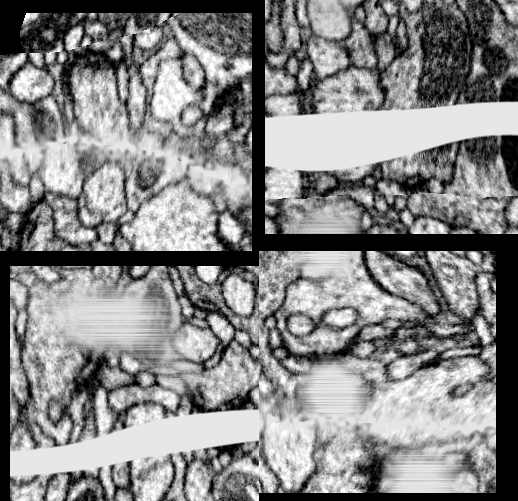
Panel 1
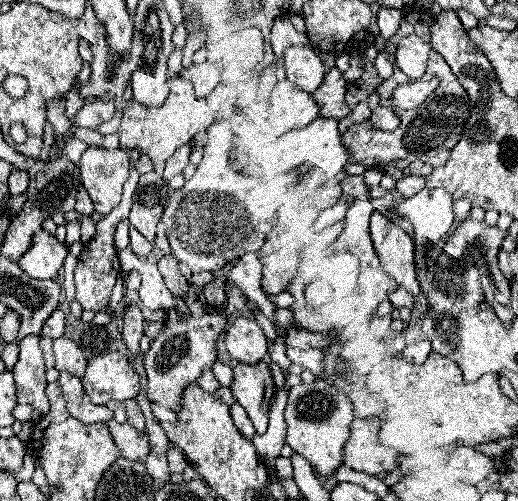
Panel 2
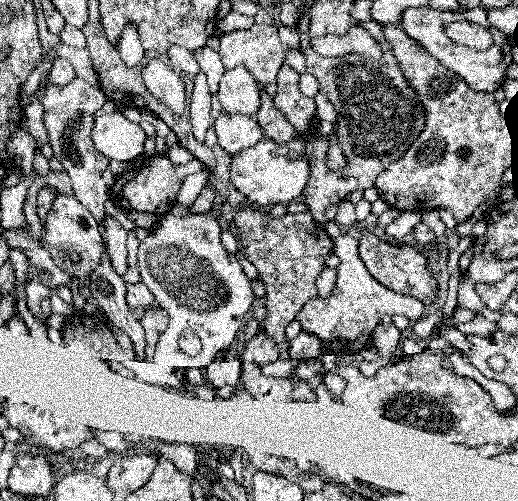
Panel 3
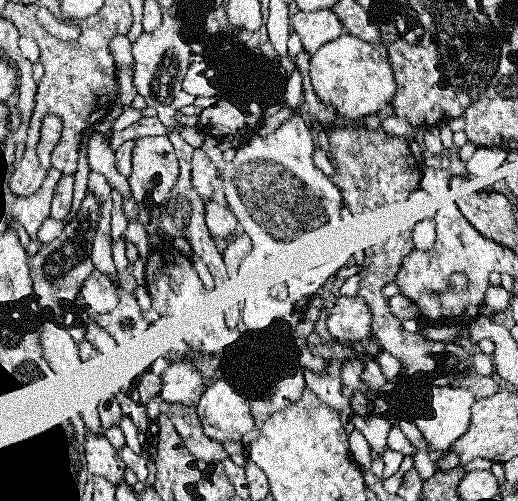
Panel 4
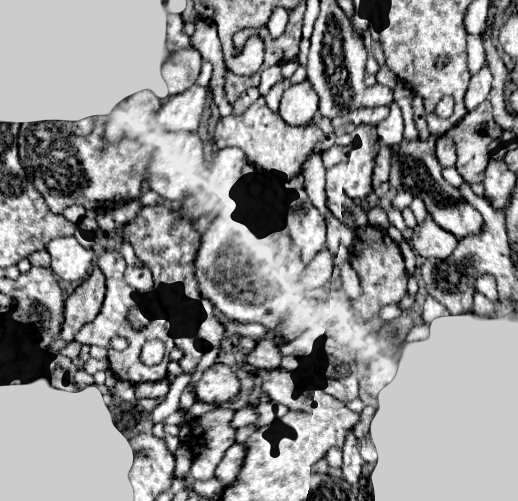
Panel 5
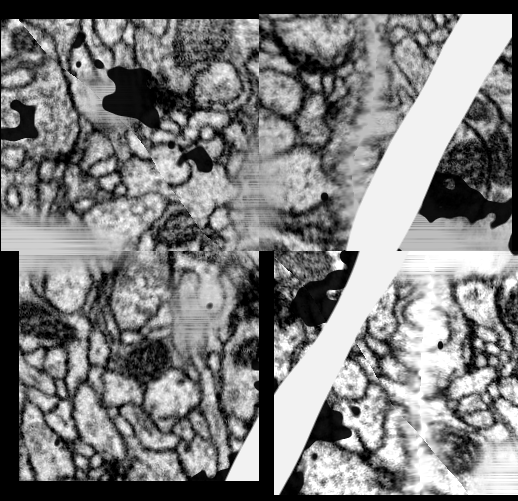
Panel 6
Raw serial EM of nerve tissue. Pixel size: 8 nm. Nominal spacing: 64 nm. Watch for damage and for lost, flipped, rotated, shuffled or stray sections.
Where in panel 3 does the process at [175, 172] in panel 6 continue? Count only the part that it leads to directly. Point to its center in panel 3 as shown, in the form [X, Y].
[117, 139]

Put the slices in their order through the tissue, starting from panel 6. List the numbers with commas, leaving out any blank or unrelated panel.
6, 2, 5, 1, 4, 3

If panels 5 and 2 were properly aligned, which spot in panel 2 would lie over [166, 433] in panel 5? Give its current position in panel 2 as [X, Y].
[294, 385]

